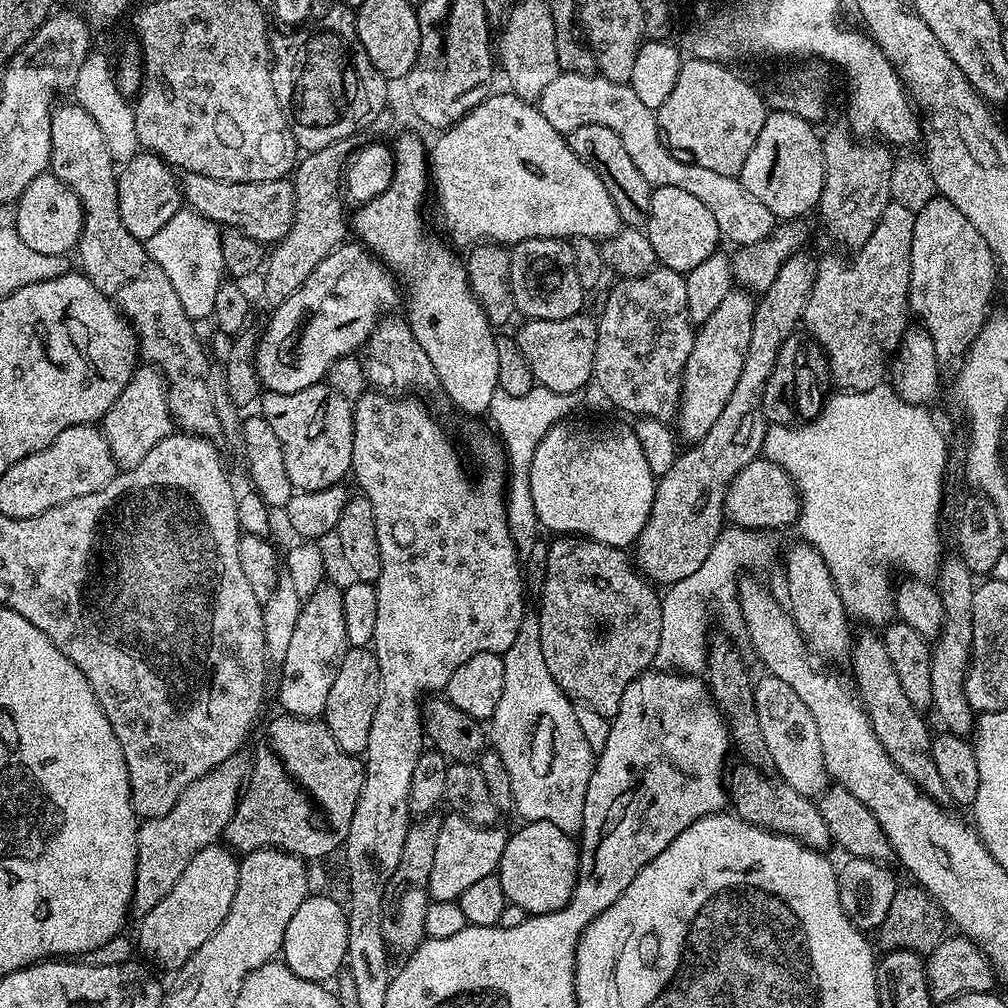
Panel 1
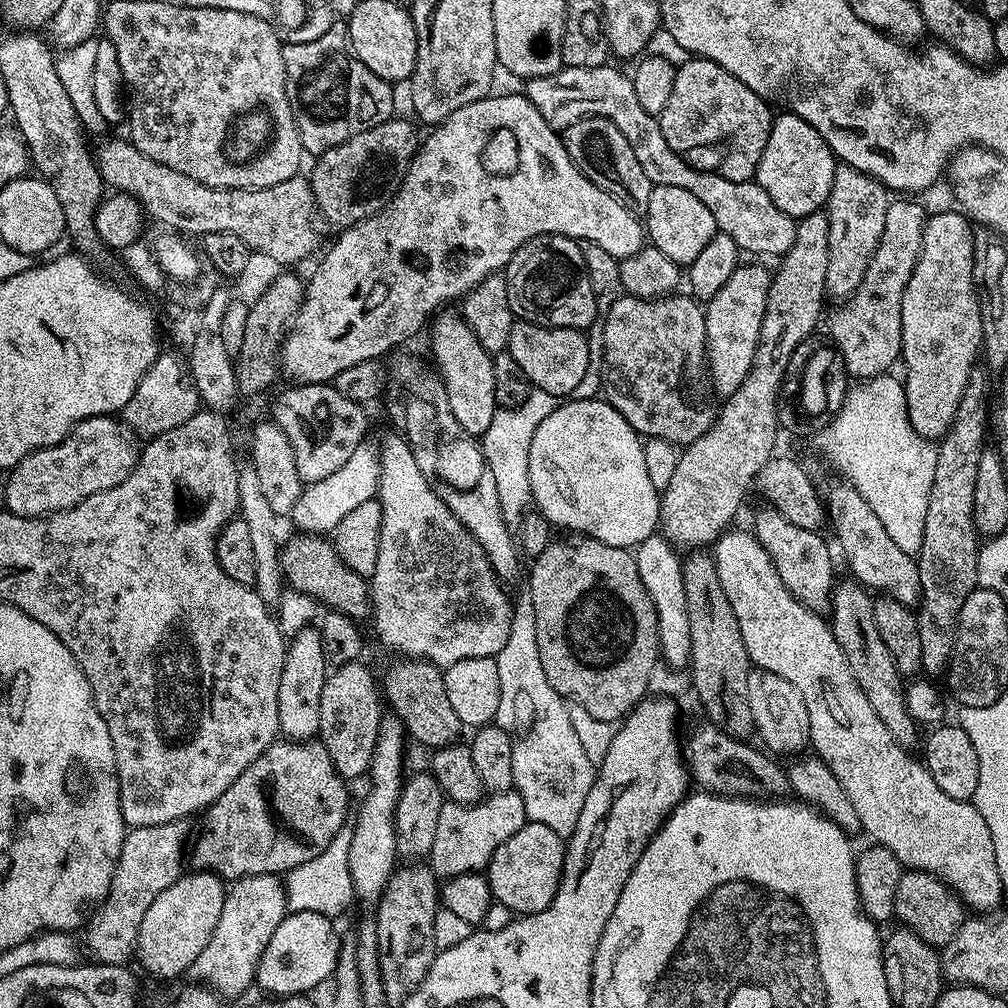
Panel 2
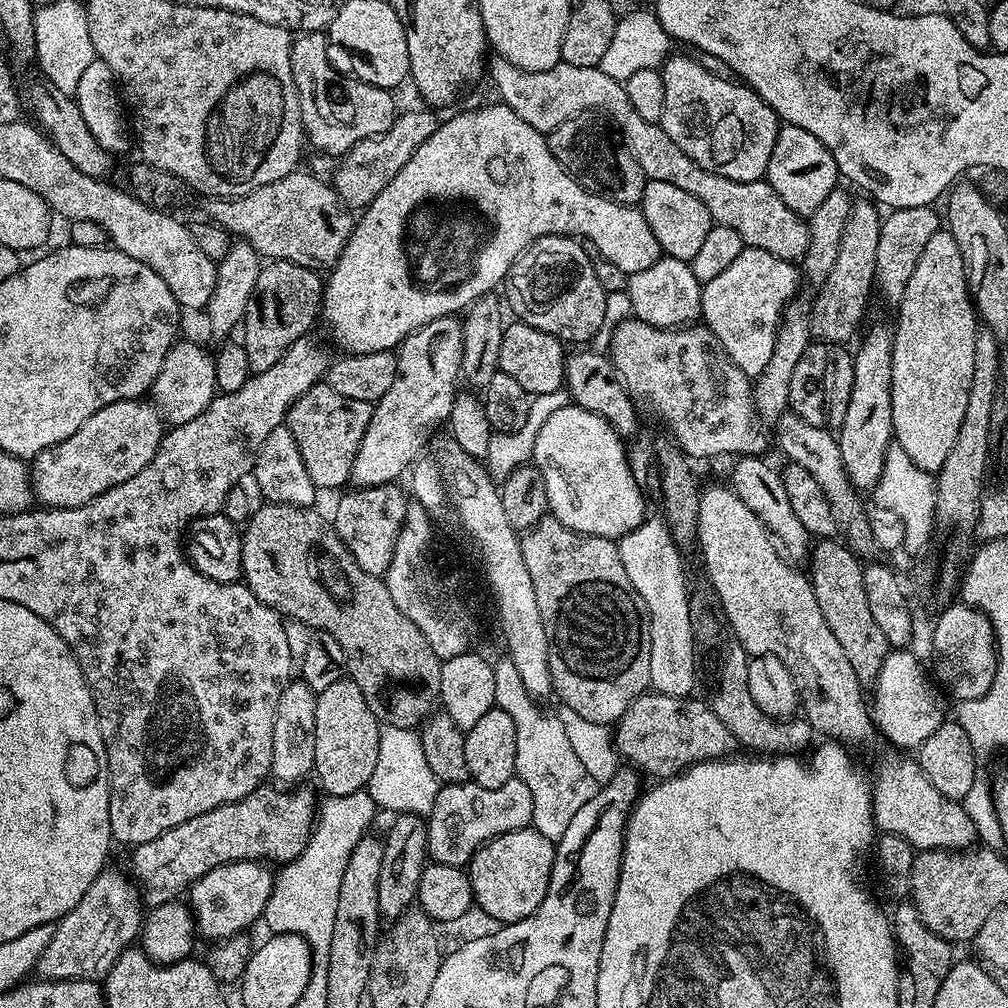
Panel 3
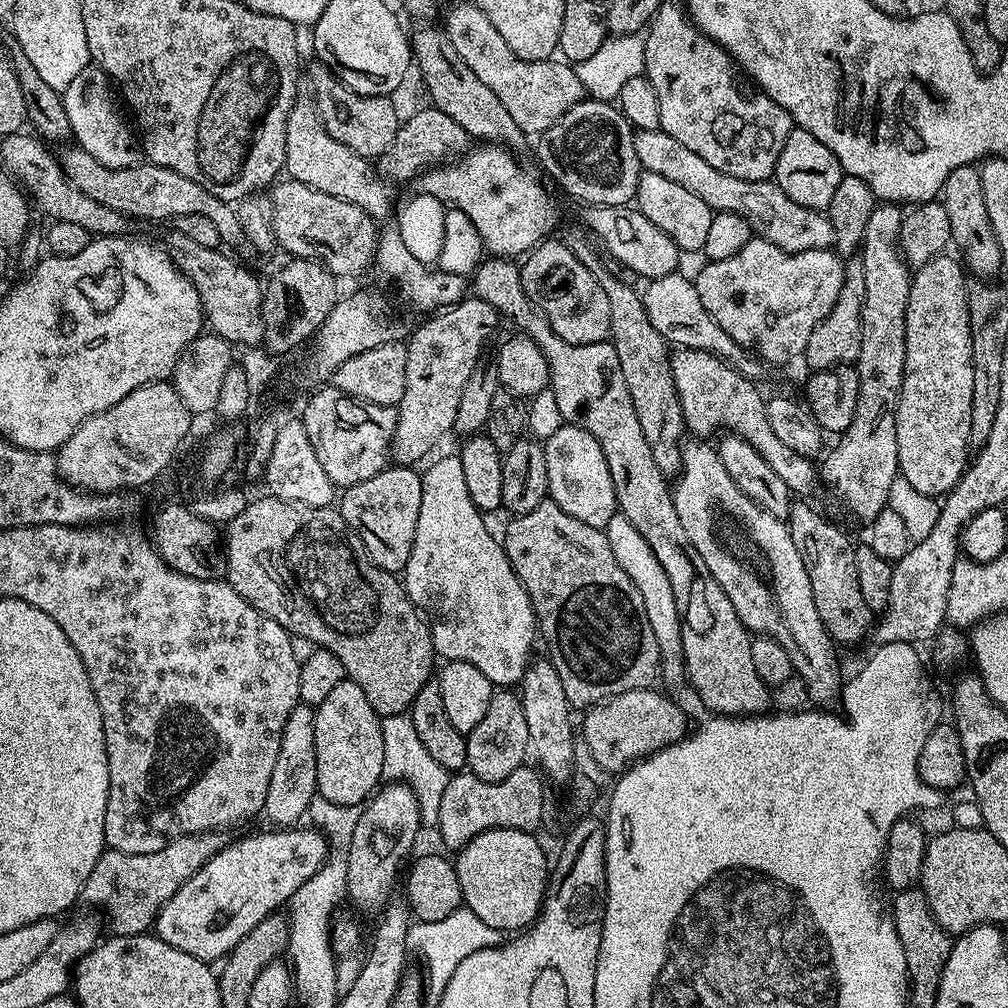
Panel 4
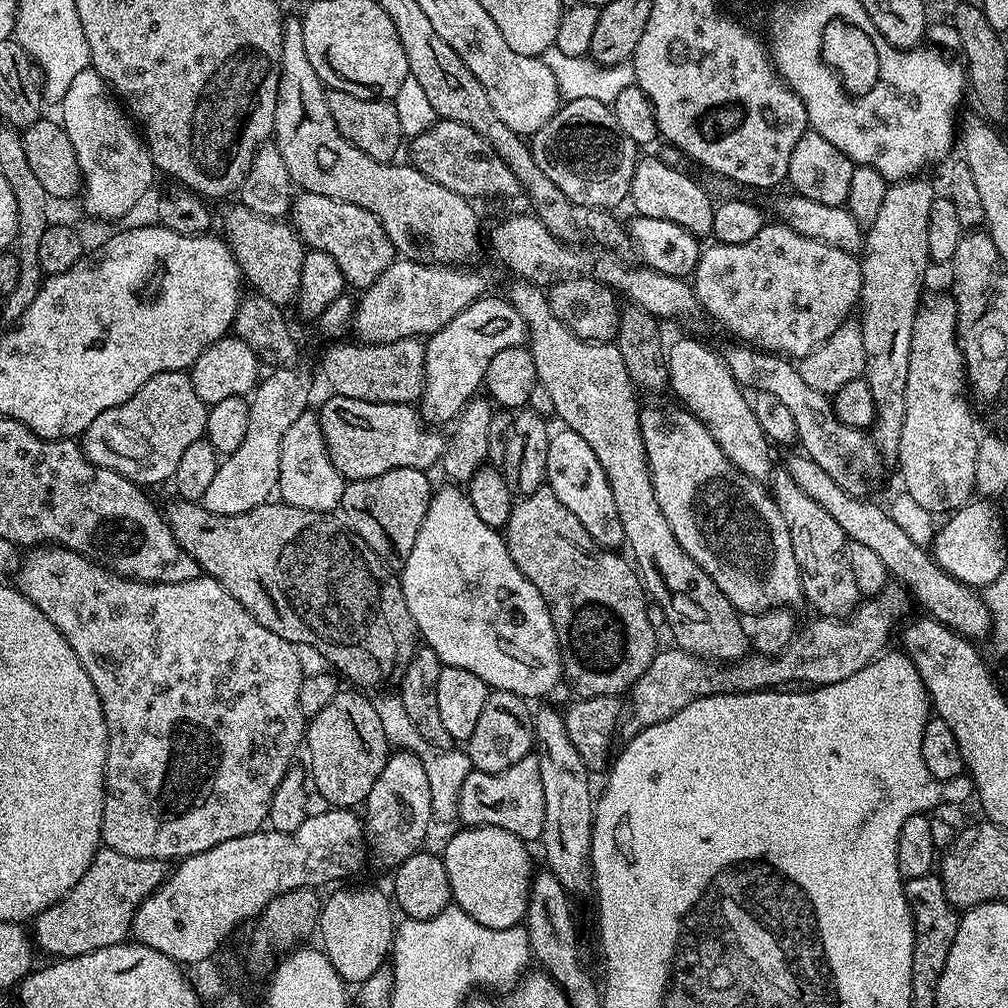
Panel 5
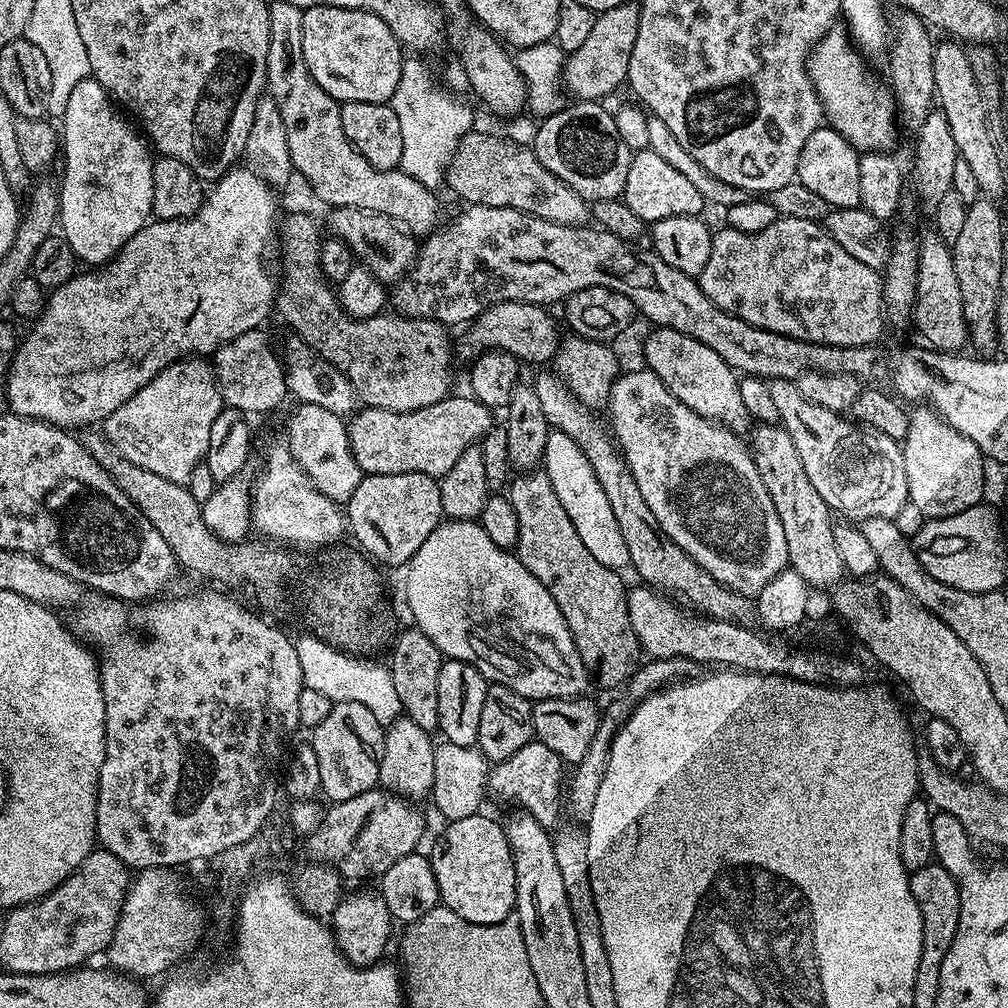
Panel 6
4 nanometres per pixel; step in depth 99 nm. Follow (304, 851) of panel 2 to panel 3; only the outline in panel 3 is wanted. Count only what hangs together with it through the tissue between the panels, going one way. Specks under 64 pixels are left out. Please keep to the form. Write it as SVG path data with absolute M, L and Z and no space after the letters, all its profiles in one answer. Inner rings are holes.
M255 788L238 802L198 814L198 818L182 822L182 826L174 826L150 842L135 845L131 849L131 875L142 885L143 903L153 909L175 901L180 896L179 892L187 893L199 876L223 864L239 860L277 860L277 865L283 866L298 859L311 838L318 800L304 788L276 788Z

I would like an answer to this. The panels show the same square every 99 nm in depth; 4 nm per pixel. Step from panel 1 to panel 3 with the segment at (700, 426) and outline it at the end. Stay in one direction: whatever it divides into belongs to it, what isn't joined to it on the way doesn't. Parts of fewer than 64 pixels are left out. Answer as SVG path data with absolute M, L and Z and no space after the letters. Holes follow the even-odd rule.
M745 246L718 278L710 278L710 282L702 285L700 314L703 323L719 338L742 374L759 378L762 370L766 370L766 362L770 362L770 354L774 354L776 329L789 307L788 299L799 284L802 284L802 276L793 261Z

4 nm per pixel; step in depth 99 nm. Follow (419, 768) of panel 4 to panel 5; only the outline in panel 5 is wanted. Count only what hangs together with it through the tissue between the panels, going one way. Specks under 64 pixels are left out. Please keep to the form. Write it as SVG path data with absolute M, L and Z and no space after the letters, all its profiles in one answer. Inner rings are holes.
M398 694L392 696L375 697L374 700L378 714L382 718L382 730L386 734L389 745L393 749L412 752L426 766L426 779L430 781L430 806L432 807L432 819L444 824L457 819L458 794L462 791L462 782L473 772L472 763L467 751L458 749L456 746L437 748L436 745L426 742L422 734L418 734L418 726L410 722L406 715L406 706L402 706L402 698Z

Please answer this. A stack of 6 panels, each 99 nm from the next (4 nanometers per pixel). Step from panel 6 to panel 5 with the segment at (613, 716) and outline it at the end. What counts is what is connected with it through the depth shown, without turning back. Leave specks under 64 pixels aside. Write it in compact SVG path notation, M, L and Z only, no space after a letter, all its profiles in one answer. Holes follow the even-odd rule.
M889 583L879 596L865 599L860 607L845 619L816 618L809 628L801 627L793 635L791 642L776 656L764 656L760 652L753 651L751 654L744 655L740 660L717 662L711 658L684 652L675 646L669 646L665 652L664 649L657 651L642 677L638 678L629 689L630 708L628 710L627 707L622 720L623 731L625 728L628 734L635 734L650 725L665 721L666 718L678 714L678 710L690 706L690 702L694 702L698 698L730 694L731 692L763 692L776 690L781 686L819 686L842 682L846 678L850 678L850 674L858 674L858 670L862 670L889 647L888 639L892 636L892 627L896 623L899 625L905 619L903 616L908 612L908 602L910 604L908 589L903 584Z

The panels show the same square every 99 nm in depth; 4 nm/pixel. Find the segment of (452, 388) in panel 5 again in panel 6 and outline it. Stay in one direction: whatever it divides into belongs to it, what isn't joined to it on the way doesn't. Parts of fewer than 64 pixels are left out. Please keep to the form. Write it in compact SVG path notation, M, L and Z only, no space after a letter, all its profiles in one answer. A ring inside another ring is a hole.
M502 302L501 304L496 304L493 308L487 308L481 316L477 316L475 320L471 321L470 327L472 328L468 332L468 340L470 343L476 347L476 350L499 350L501 352L511 352L513 356L516 357L517 360L523 362L525 365L528 364L540 364L536 366L544 366L544 364L555 359L556 351L558 350L558 346L560 345L562 339L562 331L560 332L560 328L556 325L556 320L551 316L549 309L545 307L543 304L527 304L526 302Z

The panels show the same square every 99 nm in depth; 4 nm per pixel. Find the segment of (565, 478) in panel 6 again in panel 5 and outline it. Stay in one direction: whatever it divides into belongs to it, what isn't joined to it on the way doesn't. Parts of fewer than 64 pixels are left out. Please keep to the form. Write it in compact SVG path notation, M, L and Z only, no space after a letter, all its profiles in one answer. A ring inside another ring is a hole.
M567 430L559 431L553 431L549 438L545 472L547 487L554 490L558 502L562 502L562 506L566 506L566 510L570 510L570 514L574 514L574 518L578 518L578 522L582 522L582 526L586 526L590 538L594 538L597 544L609 550L619 549L621 547L619 544L623 545L625 538L622 522L618 518L618 506L614 506L614 494L610 490L610 482L594 454L594 450L590 450L590 446L586 442L582 442L582 438L578 434Z

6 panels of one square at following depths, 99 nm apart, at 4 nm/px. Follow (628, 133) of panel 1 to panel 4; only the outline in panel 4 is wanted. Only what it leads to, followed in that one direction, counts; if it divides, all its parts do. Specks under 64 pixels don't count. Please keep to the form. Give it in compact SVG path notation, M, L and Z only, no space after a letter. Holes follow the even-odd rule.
M474 2L456 4L449 7L448 21L442 24L448 34L448 40L458 50L458 58L478 74L485 86L494 90L498 102L506 106L510 118L521 127L526 134L545 132L562 114L566 114L574 105L585 99L586 93L582 82L576 77L576 69L567 62L556 58L546 60L523 60L506 46L502 34L494 30L494 22L482 14L482 10ZM662 130L637 131L635 137L634 150L638 150L638 162L643 171L670 178L670 182L675 182L676 185L690 190L690 194L702 198L702 202L706 202L706 206L710 206L713 213L729 212L746 218L746 222L759 239L774 242L774 246L787 252L833 247L834 229L829 224L827 215L815 208L798 206L798 202L786 198L786 194L771 179L747 180L722 174L722 170L714 170L710 162L698 158L694 150L686 150L686 146L678 142L678 138L670 138L670 134Z

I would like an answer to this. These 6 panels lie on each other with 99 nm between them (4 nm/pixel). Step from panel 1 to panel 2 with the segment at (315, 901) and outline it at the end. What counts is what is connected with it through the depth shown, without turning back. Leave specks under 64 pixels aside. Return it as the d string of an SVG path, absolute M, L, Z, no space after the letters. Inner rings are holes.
M289 911L288 915L285 916L283 922L278 926L278 930L274 930L273 936L270 938L270 942L266 942L266 950L262 950L262 958L258 962L256 967L256 979L254 981L255 987L258 989L261 988L262 991L268 992L264 994L271 994L273 997L279 998L281 996L302 996L308 993L311 993L311 988L316 988L324 979L331 977L336 971L336 962L340 957L340 945L342 943L341 937L336 937L336 928L329 917L323 916L320 913L312 912L295 912Z

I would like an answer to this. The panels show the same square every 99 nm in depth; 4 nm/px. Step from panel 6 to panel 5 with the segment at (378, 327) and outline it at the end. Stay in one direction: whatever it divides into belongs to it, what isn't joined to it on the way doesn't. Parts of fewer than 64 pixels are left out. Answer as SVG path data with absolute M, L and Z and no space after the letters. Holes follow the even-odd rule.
M234 202L224 208L222 236L240 266L241 277L247 283L249 280L259 295L281 306L295 301L300 293L306 245L287 219L260 216L241 202ZM419 339L385 344L332 342L324 352L324 376L337 396L375 404L412 404L424 392L424 344Z

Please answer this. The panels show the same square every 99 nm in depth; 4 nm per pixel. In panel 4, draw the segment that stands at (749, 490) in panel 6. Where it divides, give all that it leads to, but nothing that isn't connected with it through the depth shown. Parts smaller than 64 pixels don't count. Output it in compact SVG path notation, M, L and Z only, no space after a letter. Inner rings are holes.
M692 442L696 444L685 443L684 450L684 467L682 475L675 481L674 491L672 492L672 501L676 507L678 518L682 522L682 526L686 530L686 538L691 544L692 549L698 554L702 554L702 562L706 562L706 566L710 570L712 577L718 582L718 586L722 586L722 590L726 590L726 598L730 598L730 602L734 606L734 610L738 614L738 618L748 628L749 633L756 636L770 636L773 640L777 640L786 650L786 654L792 656L792 667L795 675L800 676L800 680L804 683L804 688L808 691L808 696L813 700L813 705L824 706L827 700L832 700L841 695L842 679L840 680L840 660L836 657L838 651L837 645L834 643L832 635L826 630L826 626L822 626L822 618L818 618L818 609L814 607L814 590L810 590L810 574L806 574L806 566L802 562L800 552L796 548L796 543L791 538L787 523L779 520L776 516L771 516L766 510L762 510L762 506L758 506L750 498L746 498L746 494L742 494L742 490L738 490L738 486L734 486L734 478L730 478L730 474L726 470L726 466L722 466L720 461L720 453L715 447L712 448L708 442Z

